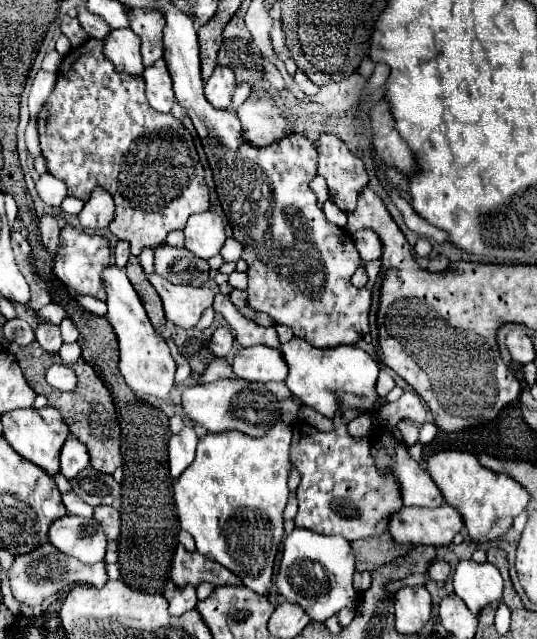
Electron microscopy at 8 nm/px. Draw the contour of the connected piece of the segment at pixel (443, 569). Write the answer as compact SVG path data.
M435 558L435 560L429 564L427 574L429 574L429 578L435 580L435 582L445 582L445 580L449 578L449 574L451 574L451 568L449 568L449 564L447 564L445 560Z

